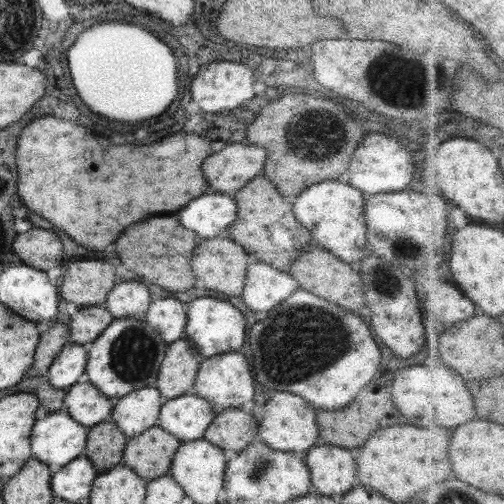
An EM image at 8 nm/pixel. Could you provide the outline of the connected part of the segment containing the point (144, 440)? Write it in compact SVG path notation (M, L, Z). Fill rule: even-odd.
M155 424L151 428L141 432L141 434L128 438L125 448L121 452L121 464L129 467L144 481L150 481L167 474L173 454L175 454L175 450L177 450L180 443L179 439L173 437L173 435L165 432L165 430Z

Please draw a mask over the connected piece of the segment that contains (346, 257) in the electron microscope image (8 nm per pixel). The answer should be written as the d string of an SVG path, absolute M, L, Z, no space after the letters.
M333 180L333 182L319 182L315 186L305 188L293 204L293 214L297 222L311 232L311 236L315 238L312 242L321 244L339 260L355 265L369 253L361 206L363 206L363 198L359 190L351 188L349 184L341 184Z

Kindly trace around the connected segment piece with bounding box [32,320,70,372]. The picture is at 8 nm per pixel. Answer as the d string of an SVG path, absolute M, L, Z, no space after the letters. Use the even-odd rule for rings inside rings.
M53 320L53 325L46 332L38 334L39 342L36 344L35 358L33 358L33 368L43 372L55 360L61 347L67 343L69 338L69 326ZM37 362L37 364L35 364Z

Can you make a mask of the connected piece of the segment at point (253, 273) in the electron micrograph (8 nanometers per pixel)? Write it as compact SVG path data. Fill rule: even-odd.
M249 261L239 298L243 298L243 304L253 312L267 312L285 301L299 288L297 285L289 272L283 274L263 262Z

